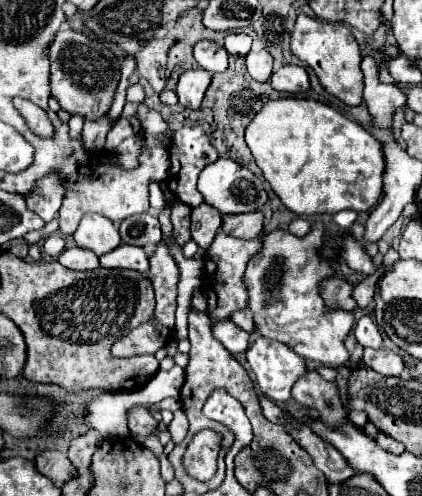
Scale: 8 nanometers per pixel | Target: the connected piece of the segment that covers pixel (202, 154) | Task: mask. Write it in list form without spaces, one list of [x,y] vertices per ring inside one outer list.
[[[184,125],[178,131],[174,131],[174,139],[168,147],[168,153],[170,153],[170,169],[168,169],[168,177],[166,177],[168,189],[182,203],[186,203],[190,207],[198,207],[200,203],[204,203],[202,193],[196,189],[198,175],[206,165],[214,163],[220,157],[218,151],[212,147],[208,133],[202,129],[202,125]]]

